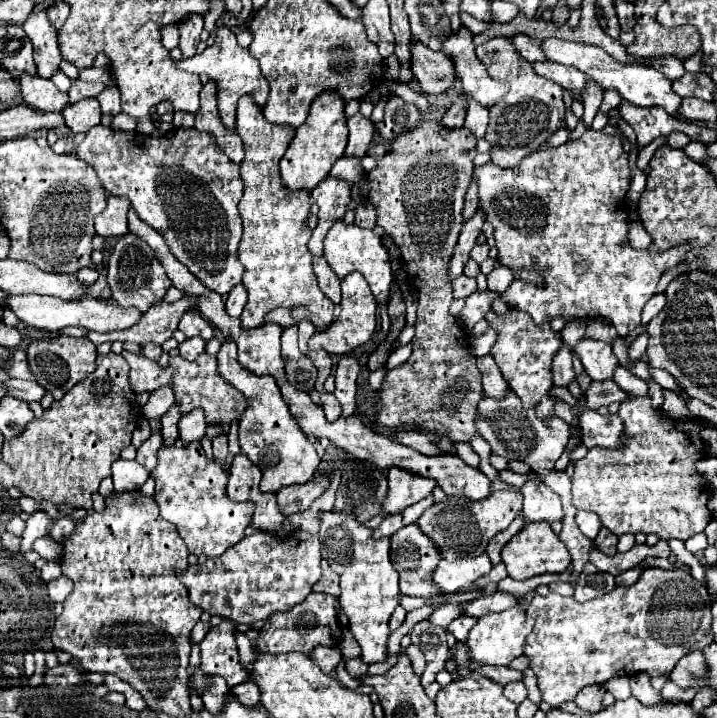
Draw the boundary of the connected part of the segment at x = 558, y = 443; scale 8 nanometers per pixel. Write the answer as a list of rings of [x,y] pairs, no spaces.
[[[510,392],[504,400],[484,398],[478,404],[478,420],[476,428],[480,436],[492,446],[492,452],[498,456],[508,456],[512,460],[520,460],[532,466],[534,472],[550,472],[554,470],[556,460],[564,452],[568,438],[570,438],[570,426],[556,418],[550,418],[550,422],[544,422],[536,418],[534,410],[524,410],[520,398]]]

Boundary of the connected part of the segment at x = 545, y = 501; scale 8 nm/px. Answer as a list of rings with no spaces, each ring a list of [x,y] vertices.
[[[534,472],[528,474],[528,482],[520,488],[524,494],[524,510],[522,516],[528,522],[562,522],[562,502],[558,494],[554,494],[544,482],[538,480]]]

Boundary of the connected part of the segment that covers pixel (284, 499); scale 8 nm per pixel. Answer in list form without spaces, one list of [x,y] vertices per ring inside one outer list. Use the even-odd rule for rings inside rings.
[[[324,474],[314,476],[308,484],[302,484],[302,486],[286,486],[286,488],[282,488],[276,494],[276,498],[278,498],[278,510],[282,510],[284,516],[294,514],[294,512],[302,512],[326,488],[328,488],[328,476],[324,476]]]

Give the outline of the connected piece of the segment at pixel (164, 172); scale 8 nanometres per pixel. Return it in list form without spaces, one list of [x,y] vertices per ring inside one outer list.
[[[99,124],[86,133],[76,156],[96,170],[108,194],[126,196],[132,202],[136,214],[164,236],[176,260],[180,260],[206,288],[228,294],[240,282],[244,268],[238,262],[238,242],[242,238],[238,202],[242,198],[244,182],[240,178],[240,168],[222,154],[208,134],[194,128],[174,128],[168,134],[154,138],[138,132],[118,132]]]

